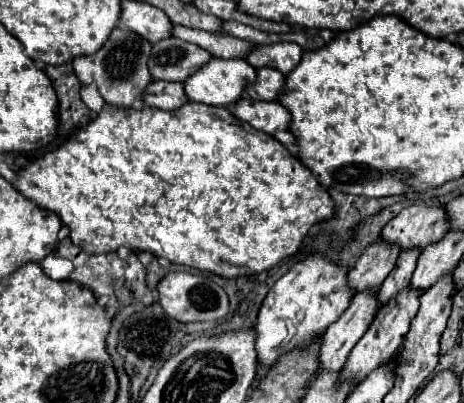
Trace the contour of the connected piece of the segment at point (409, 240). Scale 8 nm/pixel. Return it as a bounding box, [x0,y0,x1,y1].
[382,204,448,248]

